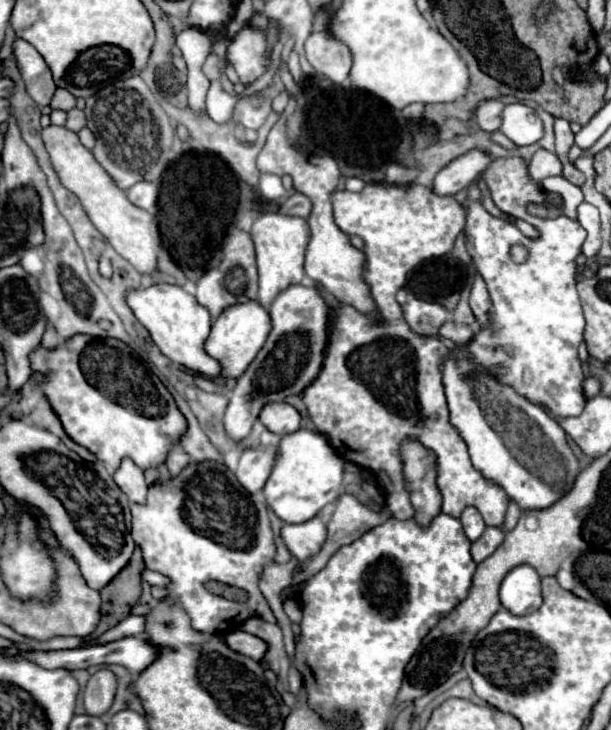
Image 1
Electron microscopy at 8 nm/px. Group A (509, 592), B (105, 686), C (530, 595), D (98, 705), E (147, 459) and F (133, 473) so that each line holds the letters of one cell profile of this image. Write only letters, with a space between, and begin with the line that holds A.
A C
B D
E
F

